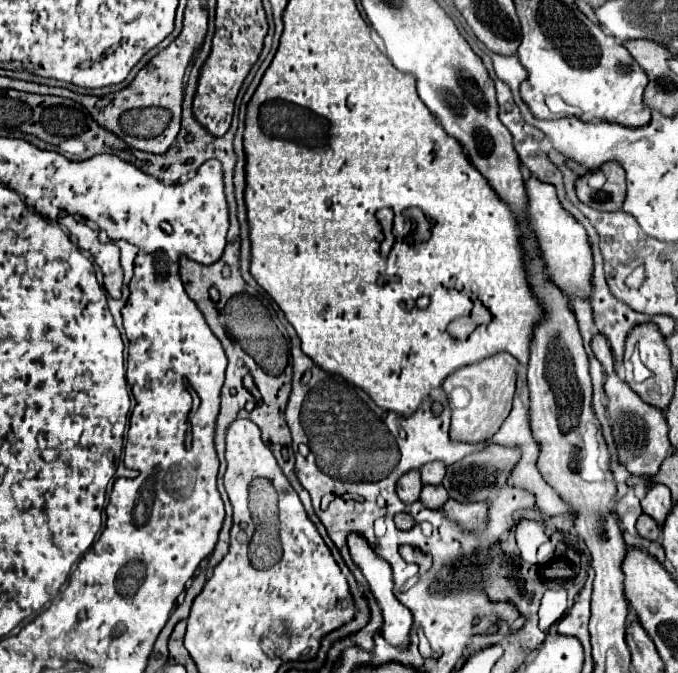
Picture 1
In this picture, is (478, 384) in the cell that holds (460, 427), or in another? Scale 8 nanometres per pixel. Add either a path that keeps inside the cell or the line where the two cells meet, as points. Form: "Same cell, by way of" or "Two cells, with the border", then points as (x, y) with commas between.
Same cell, by way of (469, 429)

